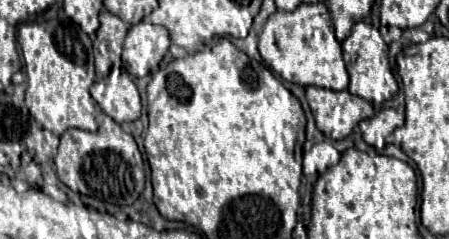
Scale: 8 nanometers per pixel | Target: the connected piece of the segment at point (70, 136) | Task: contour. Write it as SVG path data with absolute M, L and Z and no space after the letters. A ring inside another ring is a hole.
M98 113L97 123L96 133L68 129L60 137L60 147L54 157L56 173L60 181L68 185L72 191L114 205L132 205L138 199L138 195L144 191L144 161L138 151L138 145L134 137L124 133L120 125L112 121L106 113ZM116 177L118 177L118 185L116 185Z

